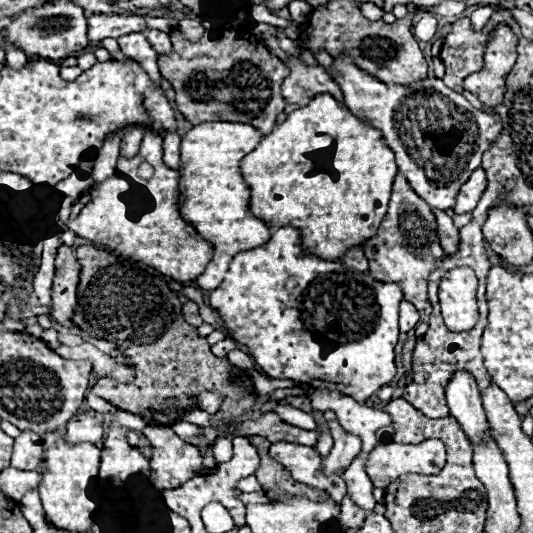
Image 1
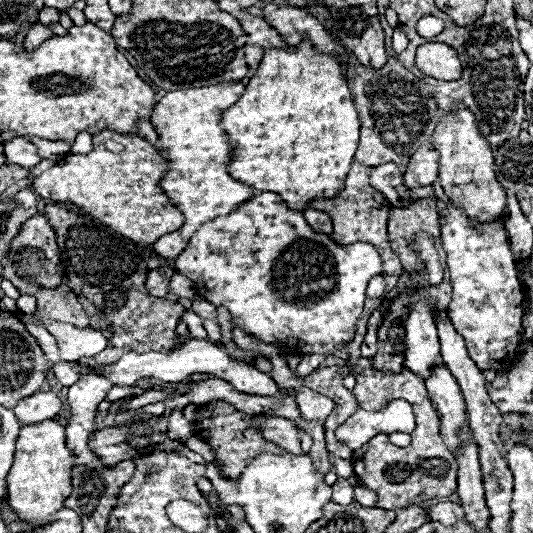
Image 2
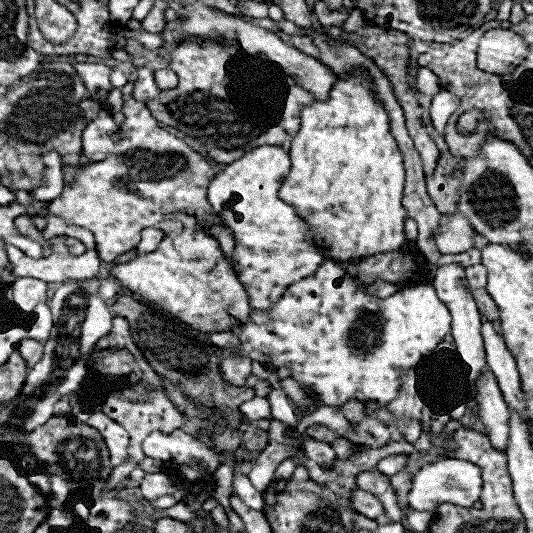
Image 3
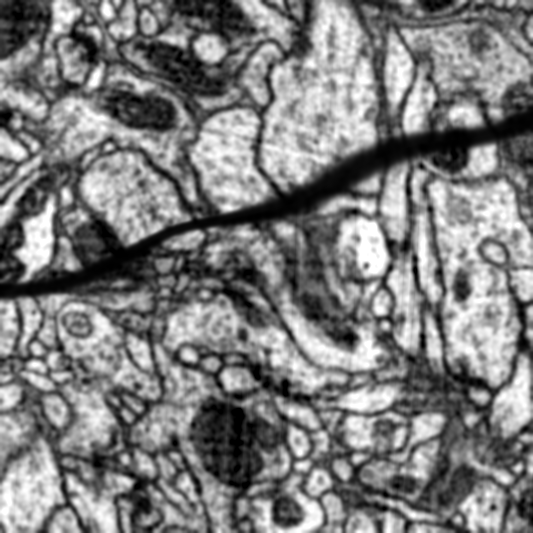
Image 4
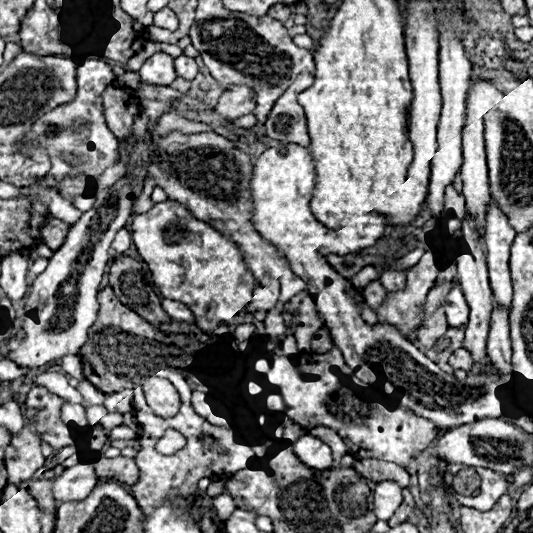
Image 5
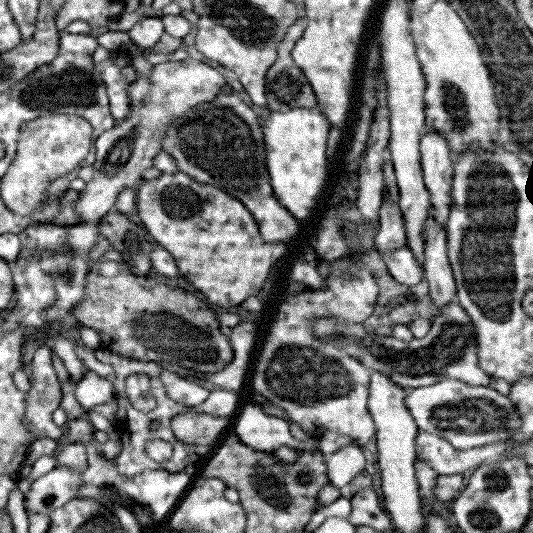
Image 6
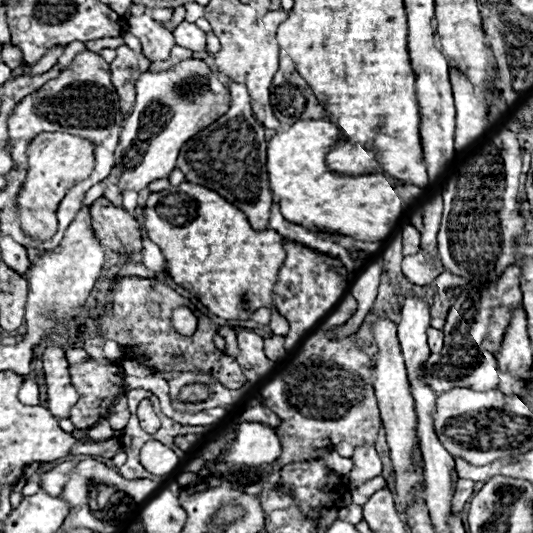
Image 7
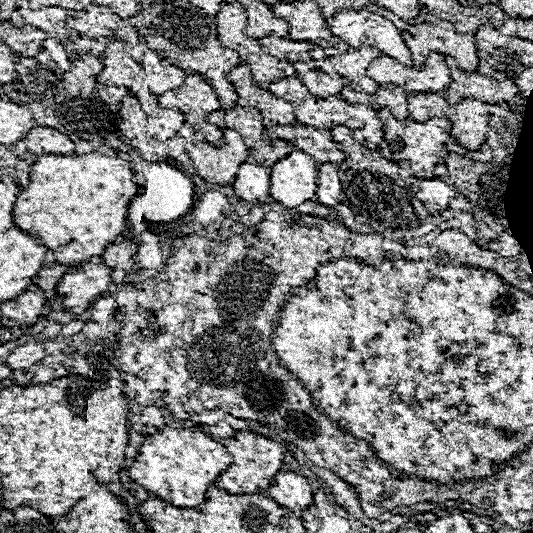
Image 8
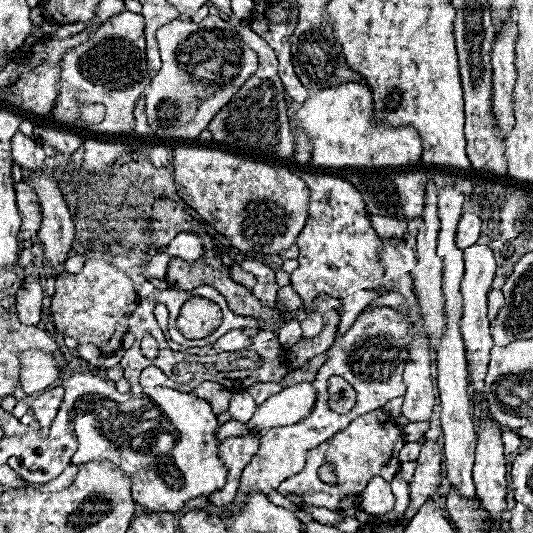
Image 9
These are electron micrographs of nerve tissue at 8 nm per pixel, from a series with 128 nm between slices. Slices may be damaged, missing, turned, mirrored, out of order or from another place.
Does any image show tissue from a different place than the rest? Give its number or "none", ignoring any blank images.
8

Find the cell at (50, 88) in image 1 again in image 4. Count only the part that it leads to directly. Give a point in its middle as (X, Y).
(147, 118)

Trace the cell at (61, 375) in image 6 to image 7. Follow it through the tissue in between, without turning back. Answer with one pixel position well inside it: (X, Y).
(99, 385)

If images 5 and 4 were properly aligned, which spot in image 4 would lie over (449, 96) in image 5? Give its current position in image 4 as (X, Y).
(413, 63)

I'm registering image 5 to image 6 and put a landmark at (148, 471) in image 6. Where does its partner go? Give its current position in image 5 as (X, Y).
(162, 481)

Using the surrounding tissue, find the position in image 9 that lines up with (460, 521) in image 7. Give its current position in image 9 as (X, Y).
(500, 478)

